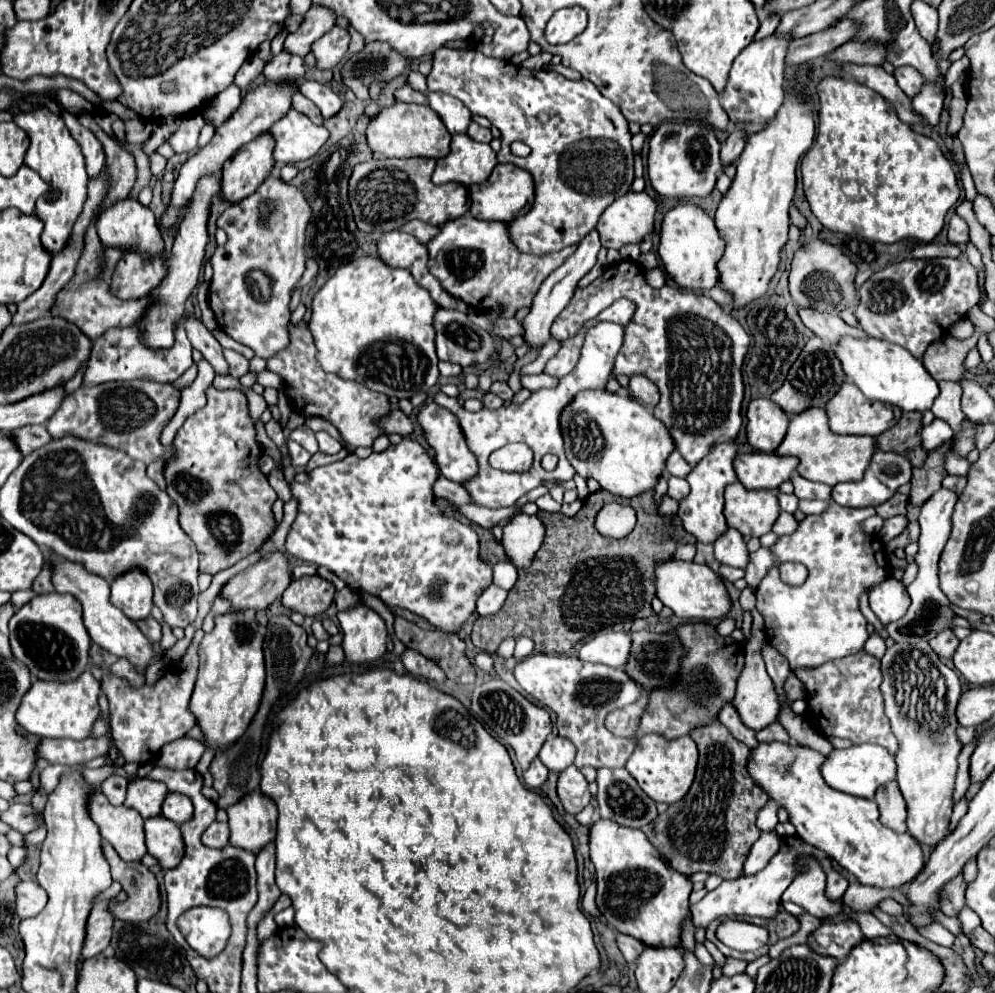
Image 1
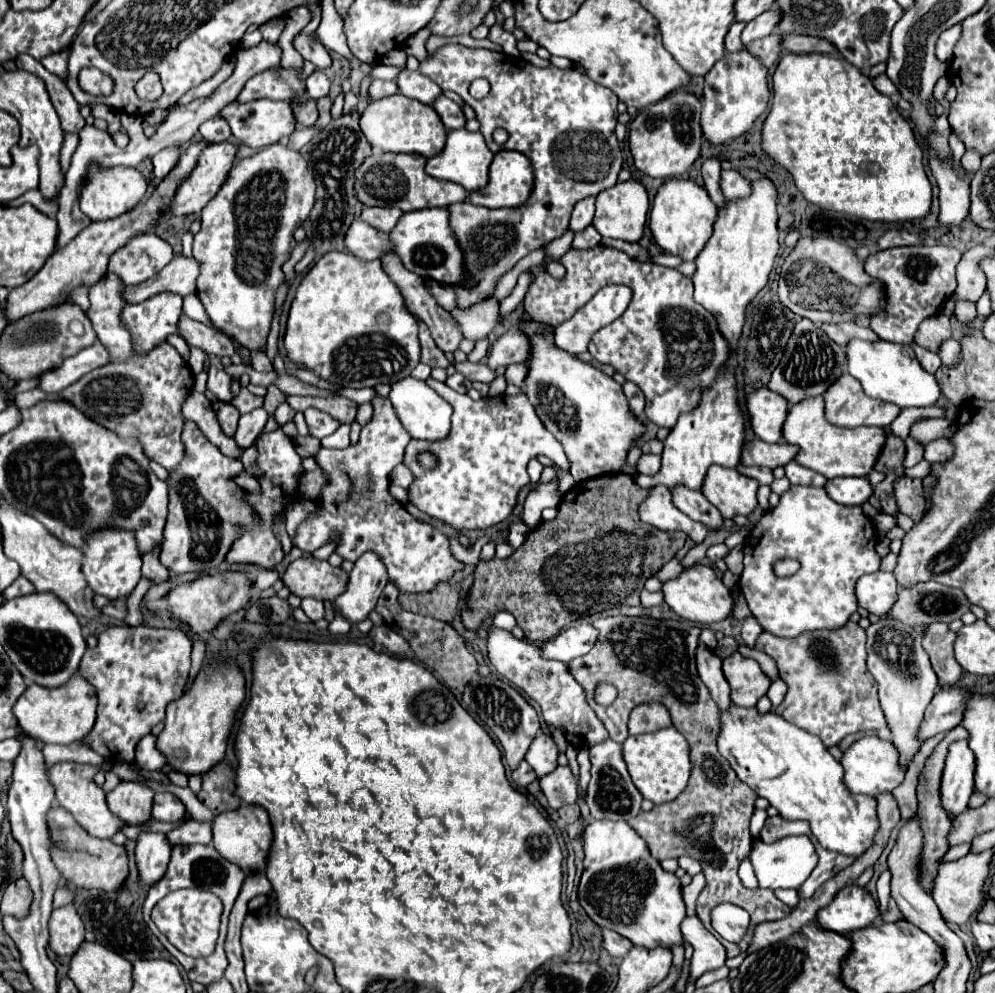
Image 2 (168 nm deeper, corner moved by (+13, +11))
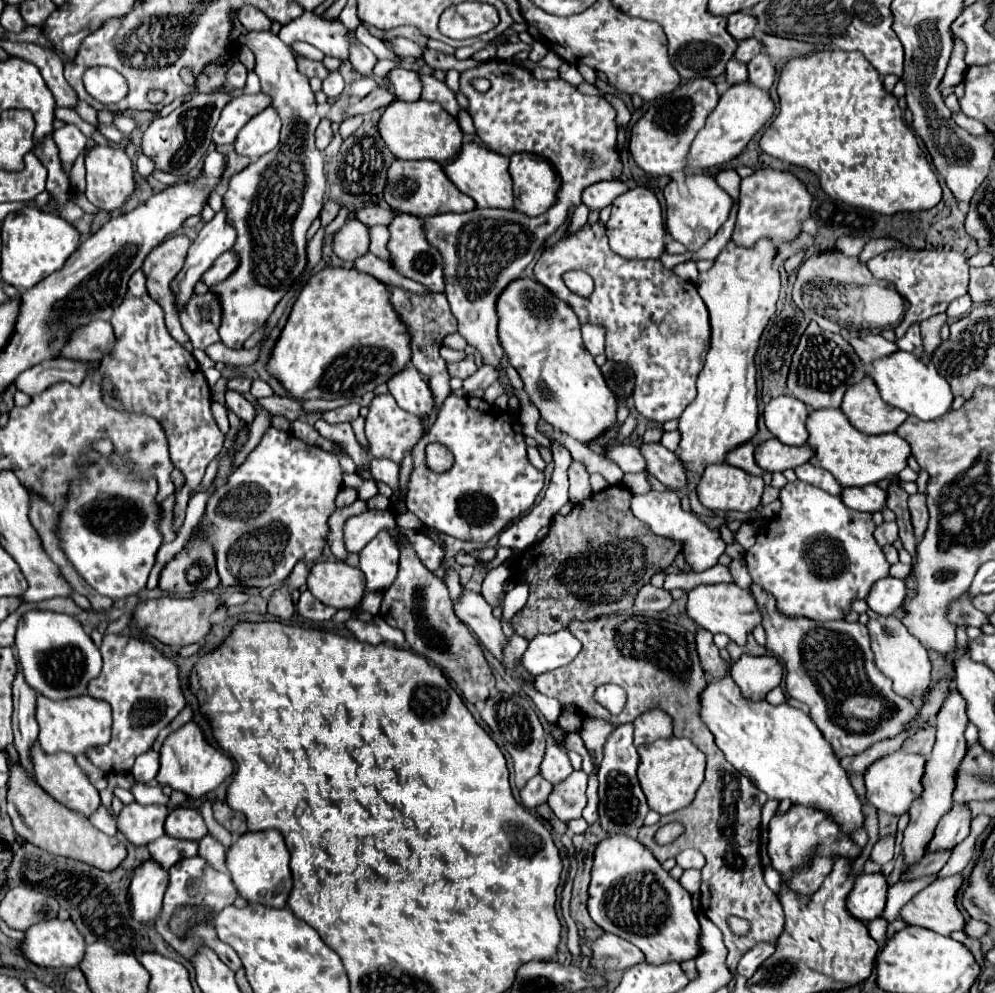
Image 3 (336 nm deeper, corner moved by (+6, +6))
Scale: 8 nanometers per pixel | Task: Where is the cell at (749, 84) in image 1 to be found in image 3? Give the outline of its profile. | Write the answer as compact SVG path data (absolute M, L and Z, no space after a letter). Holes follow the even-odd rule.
M741 81L731 85L725 93L721 93L717 107L709 113L705 127L697 133L689 153L689 167L707 169L731 161L745 149L745 145L753 139L753 135L759 129L763 129L763 125L771 119L773 111L775 111L775 103L771 95L755 87L751 81Z

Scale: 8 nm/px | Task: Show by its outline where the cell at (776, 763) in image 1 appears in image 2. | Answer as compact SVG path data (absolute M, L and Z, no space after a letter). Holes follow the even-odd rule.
M730 704L728 710L720 712L720 734L718 734L718 752L730 762L738 778L748 784L758 796L766 798L770 806L774 806L782 818L786 820L806 820L810 822L812 834L818 838L820 846L832 852L840 852L846 856L862 856L874 840L878 830L878 816L876 816L876 800L870 796L860 796L848 792L844 788L844 768L834 756L826 750L820 738L806 732L804 728L784 720L774 710L760 714L756 708L740 708Z

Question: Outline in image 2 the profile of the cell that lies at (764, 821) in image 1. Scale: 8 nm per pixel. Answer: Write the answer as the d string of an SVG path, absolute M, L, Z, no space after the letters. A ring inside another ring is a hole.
M754 810L752 820L750 820L750 832L752 832L753 838L759 837L762 826L764 826L764 820L766 820L766 812L764 810Z

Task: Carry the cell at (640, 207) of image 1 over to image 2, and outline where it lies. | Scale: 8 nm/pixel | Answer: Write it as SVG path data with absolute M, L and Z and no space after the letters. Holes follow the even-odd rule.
M638 180L618 182L612 188L600 192L596 200L594 226L604 238L620 238L624 242L638 242L644 236L644 226L650 210L650 200L646 188Z

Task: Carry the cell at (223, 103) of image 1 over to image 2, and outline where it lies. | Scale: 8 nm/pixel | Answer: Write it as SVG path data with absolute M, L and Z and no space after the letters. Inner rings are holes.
M254 100L248 104L234 102L234 104L228 104L220 114L226 116L236 140L240 140L242 144L256 148L256 150L270 146L270 144L276 144L284 136L290 136L296 126L296 120L292 118L294 114L292 114L288 100Z

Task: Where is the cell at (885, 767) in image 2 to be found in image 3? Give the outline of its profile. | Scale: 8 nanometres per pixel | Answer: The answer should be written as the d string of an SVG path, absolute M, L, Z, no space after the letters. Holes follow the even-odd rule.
M897 751L897 753L891 753L891 755L877 759L865 771L865 797L867 797L867 801L875 809L881 809L881 811L887 811L893 815L901 815L901 813L909 811L911 801L915 797L919 797L919 793L923 793L923 787L921 787L923 765L925 765L923 755L911 755L905 751Z

